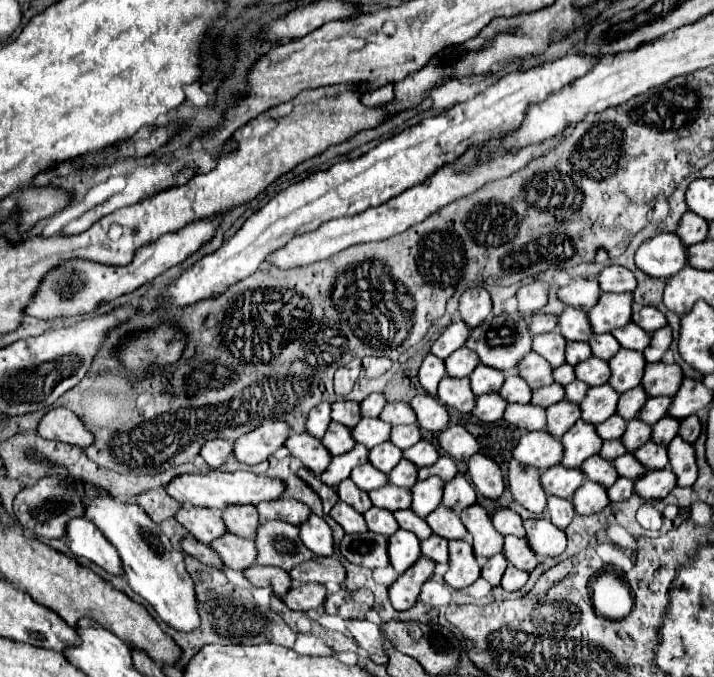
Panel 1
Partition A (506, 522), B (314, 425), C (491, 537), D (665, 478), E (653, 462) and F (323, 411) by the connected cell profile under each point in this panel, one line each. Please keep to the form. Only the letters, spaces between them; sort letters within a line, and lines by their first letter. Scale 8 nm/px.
A
B F
C
D
E

